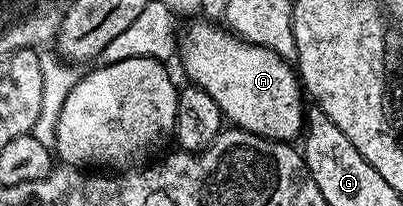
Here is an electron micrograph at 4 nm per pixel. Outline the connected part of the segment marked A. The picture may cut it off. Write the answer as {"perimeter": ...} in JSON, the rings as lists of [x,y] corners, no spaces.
{"perimeter":[[[191,20],[190,26],[180,33],[180,55],[182,51],[182,69],[189,80],[198,85],[212,99],[216,99],[216,107],[220,107],[223,118],[231,126],[266,137],[270,141],[293,142],[294,136],[304,129],[304,109],[302,113],[302,97],[304,89],[295,66],[270,49],[251,45],[242,37],[235,35],[229,28],[221,24],[213,25],[210,21]]]}

